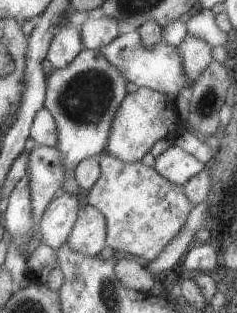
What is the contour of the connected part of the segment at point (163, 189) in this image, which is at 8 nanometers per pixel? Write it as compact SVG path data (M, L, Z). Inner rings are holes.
M102 150L99 163L100 177L88 190L86 201L105 219L105 245L144 261L156 259L168 241L184 227L195 204L186 197L182 184L168 181L153 166L144 165L141 159L124 163Z

